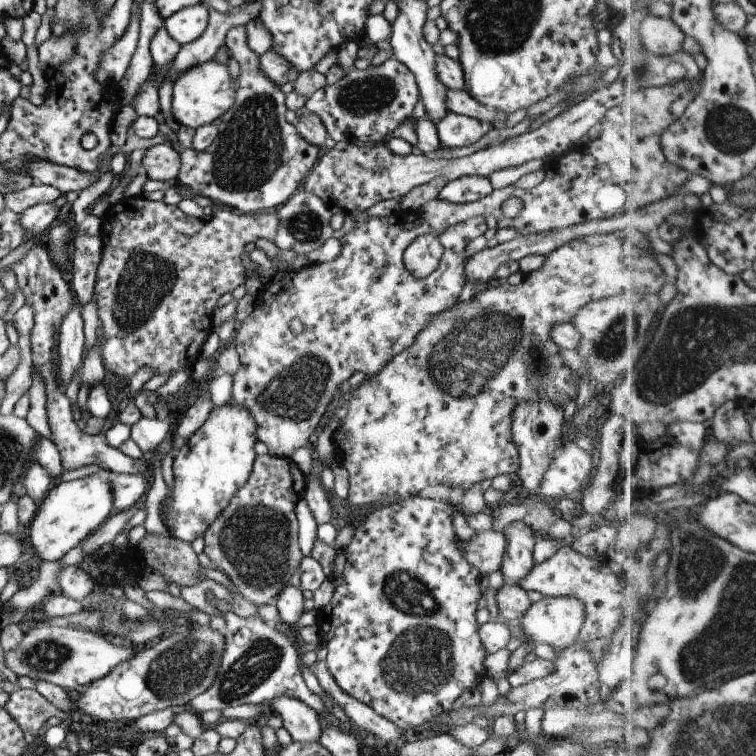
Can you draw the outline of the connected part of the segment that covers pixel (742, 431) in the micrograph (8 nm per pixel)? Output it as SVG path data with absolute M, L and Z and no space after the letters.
M726 402L716 413L711 425L716 438L732 444L732 448L751 441L753 426L744 418L740 403Z

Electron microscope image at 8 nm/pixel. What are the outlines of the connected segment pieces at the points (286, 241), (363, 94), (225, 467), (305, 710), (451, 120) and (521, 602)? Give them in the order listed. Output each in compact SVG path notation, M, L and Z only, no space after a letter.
M302 191L290 197L281 207L277 209L280 226L272 242L280 250L294 250L298 255L307 255L312 250L317 250L324 242L332 236L330 218L333 211L324 204L322 198L318 198L312 192Z
M394 57L380 65L360 70L353 68L334 84L326 84L308 98L305 108L316 114L334 142L358 146L385 143L400 124L412 115L419 90L414 74Z
M229 401L222 406L213 406L208 420L192 434L186 444L179 449L176 458L173 460L174 482L172 496L170 496L170 500L161 502L161 504L164 504L164 510L166 510L164 523L172 537L191 543L198 536L203 536L208 530L208 526L228 506L232 496L246 484L258 455L254 450L257 442L256 422L254 422L252 414L246 408L234 406Z
M282 694L274 698L267 707L269 712L282 718L283 727L294 742L304 743L319 740L324 724L323 718L301 700Z
M448 113L436 124L439 146L454 148L456 146L470 146L493 129L492 124L482 122L478 118Z
M503 582L496 592L498 616L506 621L516 622L518 618L522 618L532 603L528 598L528 592L516 584Z

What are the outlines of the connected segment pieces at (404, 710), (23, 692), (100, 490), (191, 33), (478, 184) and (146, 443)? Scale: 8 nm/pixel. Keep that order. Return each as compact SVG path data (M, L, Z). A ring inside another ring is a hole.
M412 496L409 500L402 501L378 508L364 519L356 524L356 530L352 542L341 551L340 556L344 557L342 562L342 574L334 574L332 581L334 583L334 596L330 601L330 613L322 616L322 620L317 620L319 630L319 640L326 647L328 652L325 662L330 674L338 683L338 686L352 695L360 702L370 706L376 714L383 716L386 720L393 722L402 730L412 733L419 730L426 720L431 720L434 716L439 716L444 712L450 711L450 706L454 700L467 690L478 687L480 682L486 676L484 660L487 652L482 644L479 634L479 624L476 621L476 611L479 610L479 601L481 600L482 590L480 590L480 571L466 560L462 546L458 544L459 538L454 534L452 526L452 510L455 507L449 505L440 499L429 499L418 496Z
M20 688L9 695L3 707L22 729L27 746L44 731L44 723L51 716L62 718L64 722L70 718L69 713L58 710L37 690Z
M101 471L94 473L94 476L87 475L69 482L54 484L23 535L26 544L34 548L35 554L41 557L41 561L60 561L68 550L72 550L91 535L114 512L112 486L106 480L105 472Z
M198 2L194 6L182 8L166 18L163 26L170 34L170 38L181 46L200 38L208 23L208 8L206 4Z
M464 175L448 181L440 190L438 200L450 204L470 204L492 194L493 188L486 176Z
M143 416L131 426L131 438L138 444L145 457L148 457L165 438L170 424L169 418L158 420Z

